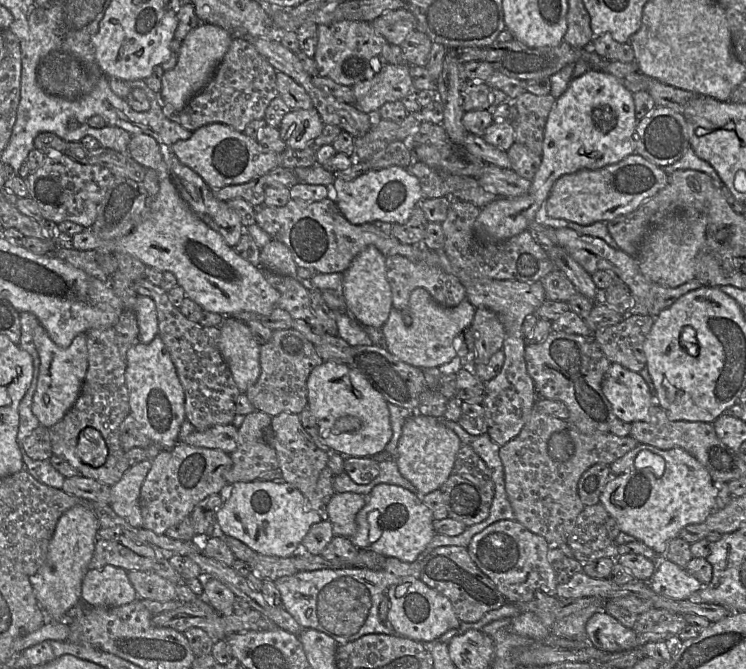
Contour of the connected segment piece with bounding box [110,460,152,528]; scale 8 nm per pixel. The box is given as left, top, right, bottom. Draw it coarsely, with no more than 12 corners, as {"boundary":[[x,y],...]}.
{"boundary":[[151,460],[130,466],[111,486],[110,506],[143,527],[140,492]]}

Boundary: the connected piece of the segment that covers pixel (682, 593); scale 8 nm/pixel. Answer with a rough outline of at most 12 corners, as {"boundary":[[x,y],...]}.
{"boundary":[[668,559],[647,583],[657,594],[687,600],[703,587]]}

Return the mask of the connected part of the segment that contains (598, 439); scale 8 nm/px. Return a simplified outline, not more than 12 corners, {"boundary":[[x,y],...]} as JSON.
{"boundary":[[534,407],[499,450],[515,520],[566,543],[582,474],[637,445]]}

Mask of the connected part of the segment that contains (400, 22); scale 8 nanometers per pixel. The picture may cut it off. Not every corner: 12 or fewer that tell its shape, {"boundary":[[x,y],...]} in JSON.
{"boundary":[[405,8],[370,23],[390,45],[401,45],[417,30]]}

